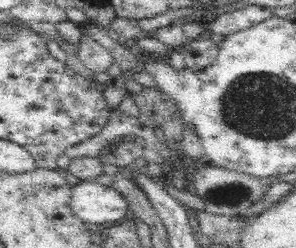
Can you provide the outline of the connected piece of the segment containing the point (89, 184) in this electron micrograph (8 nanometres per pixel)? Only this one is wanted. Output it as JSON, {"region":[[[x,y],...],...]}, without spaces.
{"region":[[[83,180],[71,188],[71,209],[76,217],[89,224],[106,224],[124,220],[129,211],[128,201],[111,186],[100,185],[95,180]]]}

